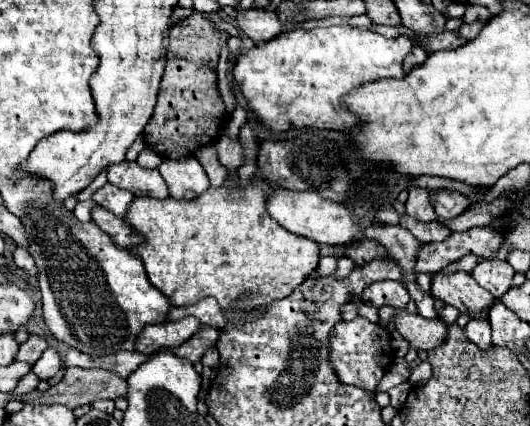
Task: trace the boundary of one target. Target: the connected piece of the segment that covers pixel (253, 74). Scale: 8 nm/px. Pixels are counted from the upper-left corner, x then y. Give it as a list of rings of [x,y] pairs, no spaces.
[[[349,24],[313,30],[295,28],[239,54],[233,66],[233,80],[239,84],[261,126],[271,132],[293,128],[347,130],[357,124],[357,118],[345,112],[341,96],[365,82],[403,78],[403,58],[411,48],[413,42],[407,36],[385,38]]]

